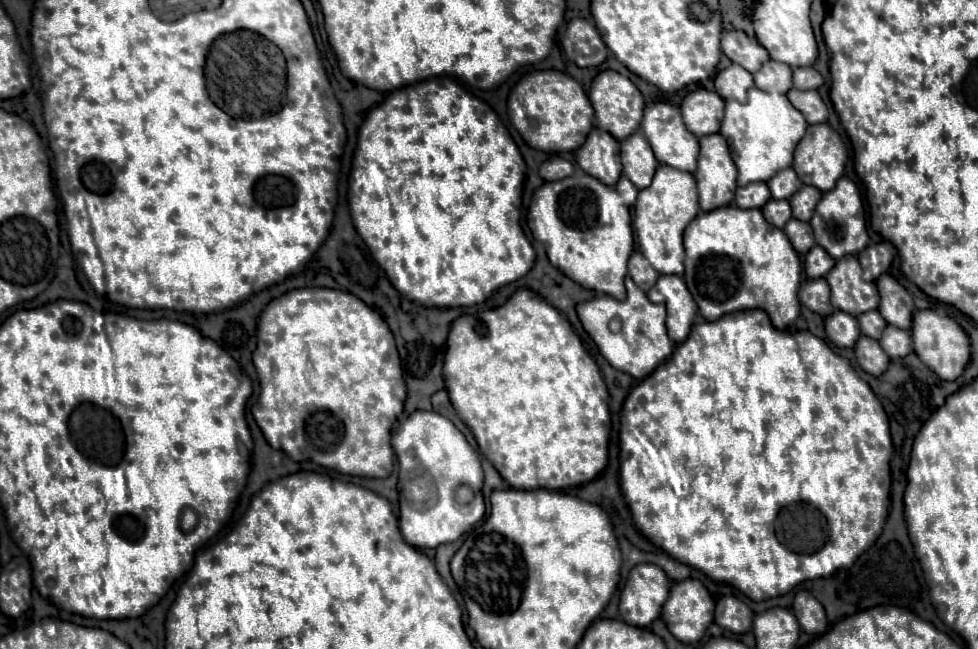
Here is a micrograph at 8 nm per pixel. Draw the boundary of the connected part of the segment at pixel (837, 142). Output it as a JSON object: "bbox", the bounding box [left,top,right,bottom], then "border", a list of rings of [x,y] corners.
{"bbox":[793,123,847,193],"border":[[[819,123],[819,125],[809,125],[807,127],[805,139],[801,139],[801,143],[795,151],[793,169],[805,185],[813,185],[819,191],[827,193],[835,187],[837,179],[843,175],[845,161],[847,161],[847,149],[845,149],[841,137],[827,123]]]}

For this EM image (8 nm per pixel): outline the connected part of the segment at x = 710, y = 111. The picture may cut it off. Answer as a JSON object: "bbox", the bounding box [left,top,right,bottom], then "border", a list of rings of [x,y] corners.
{"bbox":[681,89,725,137],"border":[[[695,89],[683,99],[681,113],[687,129],[697,137],[705,137],[719,133],[723,107],[725,101],[715,91]]]}

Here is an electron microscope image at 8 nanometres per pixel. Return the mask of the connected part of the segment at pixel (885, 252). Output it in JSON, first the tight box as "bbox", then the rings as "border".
{"bbox":[857,241,894,282],"border":[[[882,241],[867,246],[857,257],[861,263],[863,279],[875,282],[882,274],[886,273],[894,258],[894,250],[890,243]]]}

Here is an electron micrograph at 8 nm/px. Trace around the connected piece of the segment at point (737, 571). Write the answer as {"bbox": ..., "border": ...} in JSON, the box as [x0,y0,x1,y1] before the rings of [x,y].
{"bbox":[619,309,893,601],"border":[[[747,309],[747,311],[735,311],[735,313],[729,313],[729,315],[723,315],[721,319],[717,321],[705,321],[705,323],[699,323],[693,327],[689,339],[681,345],[677,345],[675,353],[661,365],[657,367],[657,371],[653,371],[653,375],[649,375],[649,379],[643,379],[639,381],[631,393],[627,395],[625,403],[623,403],[623,411],[621,411],[621,431],[619,431],[619,439],[621,439],[621,491],[623,491],[623,497],[631,509],[631,517],[633,517],[633,523],[637,525],[637,529],[657,547],[661,547],[665,553],[669,553],[673,559],[677,559],[679,563],[685,563],[689,567],[695,567],[699,569],[701,573],[705,573],[707,577],[711,577],[713,581],[721,581],[721,583],[729,583],[731,587],[739,589],[741,593],[745,593],[749,599],[753,601],[763,601],[763,599],[771,599],[771,597],[779,597],[779,595],[785,595],[787,591],[791,591],[791,587],[803,583],[803,581],[809,581],[809,579],[819,579],[819,577],[829,577],[833,575],[835,571],[839,569],[845,569],[845,567],[851,567],[857,557],[861,553],[865,553],[875,541],[877,537],[881,535],[881,529],[883,529],[883,523],[887,519],[887,513],[889,513],[889,487],[891,487],[891,471],[889,471],[889,459],[893,453],[893,443],[890,435],[889,419],[883,407],[879,405],[879,399],[873,395],[871,387],[855,373],[855,369],[851,367],[851,363],[845,359],[845,357],[839,357],[837,353],[833,353],[829,349],[829,345],[815,337],[813,333],[809,331],[797,331],[797,333],[785,333],[785,331],[779,331],[771,325],[769,317],[765,311],[759,311],[759,309]]]}

